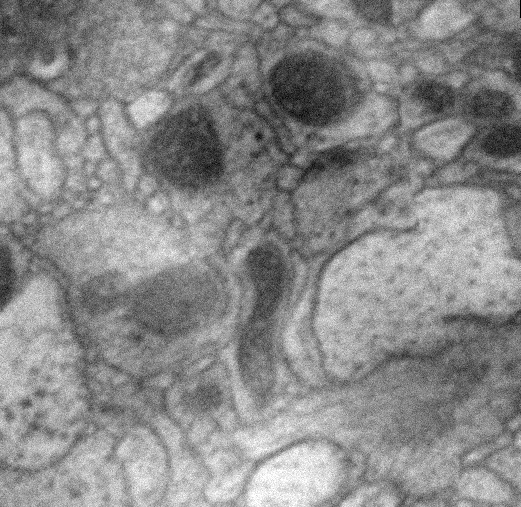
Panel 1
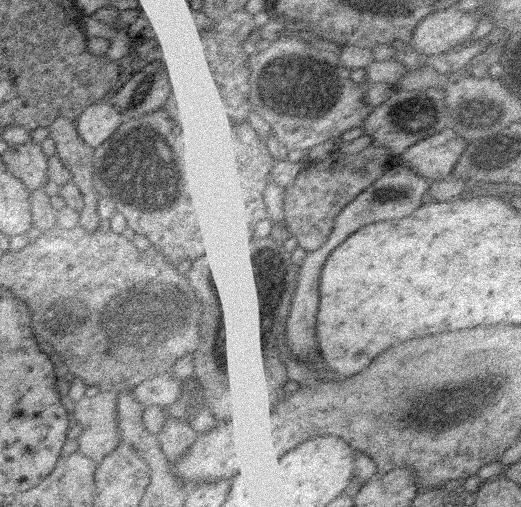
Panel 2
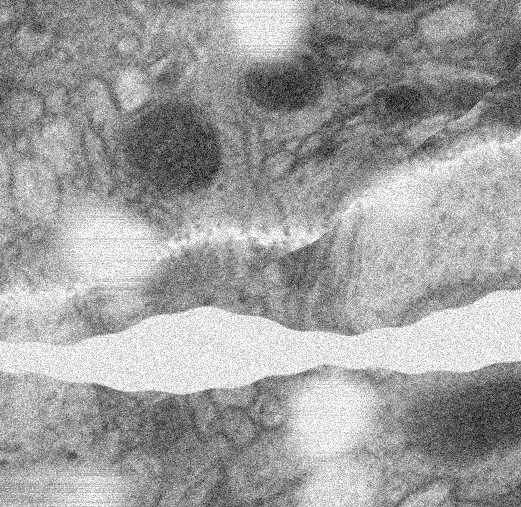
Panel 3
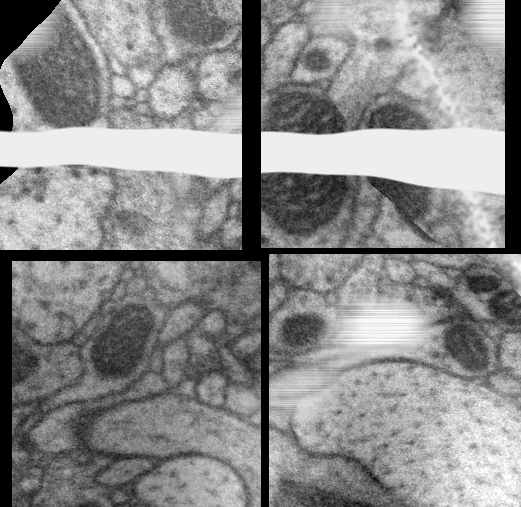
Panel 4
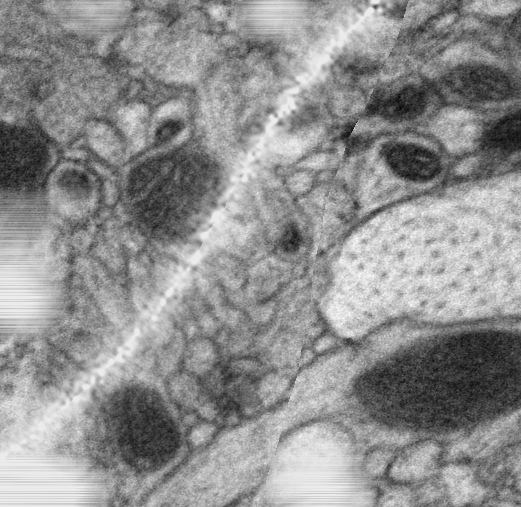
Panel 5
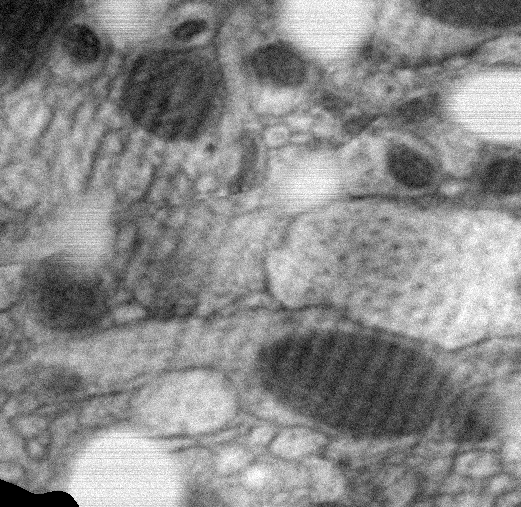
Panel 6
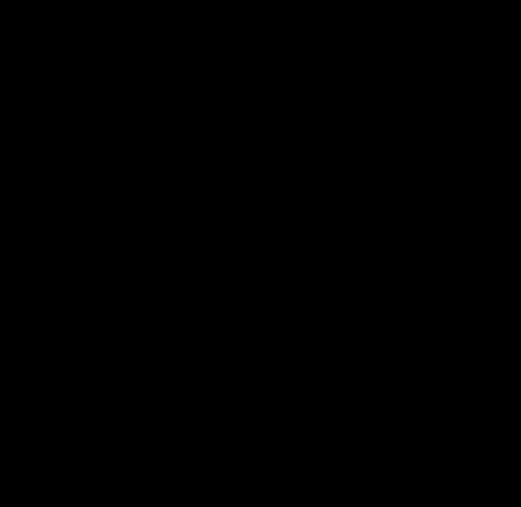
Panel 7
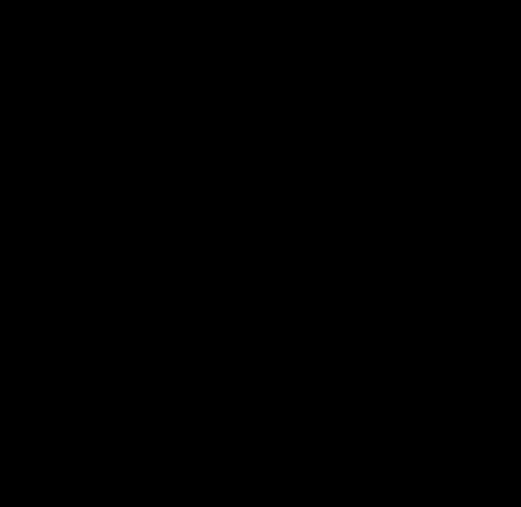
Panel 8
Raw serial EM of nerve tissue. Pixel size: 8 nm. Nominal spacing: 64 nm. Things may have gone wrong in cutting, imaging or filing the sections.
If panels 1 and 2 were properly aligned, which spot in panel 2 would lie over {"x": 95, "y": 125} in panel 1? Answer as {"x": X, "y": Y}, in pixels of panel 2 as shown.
{"x": 51, "y": 145}

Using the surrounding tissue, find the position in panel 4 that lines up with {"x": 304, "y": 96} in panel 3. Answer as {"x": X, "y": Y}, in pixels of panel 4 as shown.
{"x": 417, "y": 215}

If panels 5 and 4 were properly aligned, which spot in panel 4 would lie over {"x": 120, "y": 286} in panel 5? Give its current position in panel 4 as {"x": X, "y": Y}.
{"x": 188, "y": 216}

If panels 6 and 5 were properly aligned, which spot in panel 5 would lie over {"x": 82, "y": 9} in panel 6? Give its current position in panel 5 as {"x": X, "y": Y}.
{"x": 58, "y": 155}

